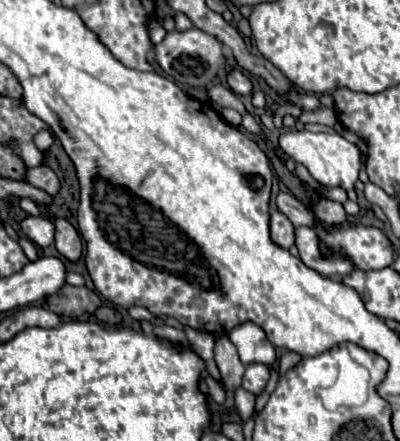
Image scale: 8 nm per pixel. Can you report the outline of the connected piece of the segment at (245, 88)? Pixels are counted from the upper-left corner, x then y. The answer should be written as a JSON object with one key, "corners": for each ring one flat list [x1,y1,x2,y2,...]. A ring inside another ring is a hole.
{"corners":[[229,70,227,72,227,82,229,82,229,88,237,94,251,94,251,82,243,72]]}

